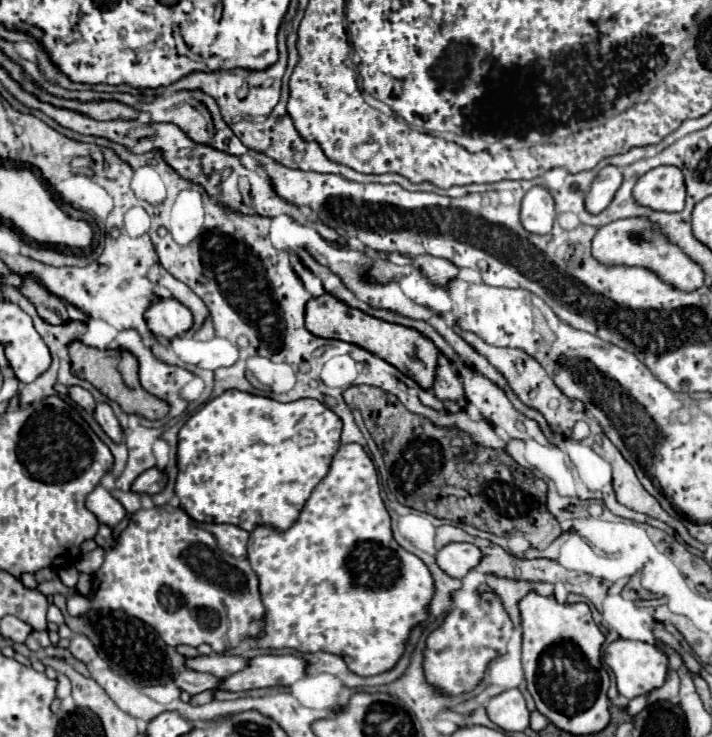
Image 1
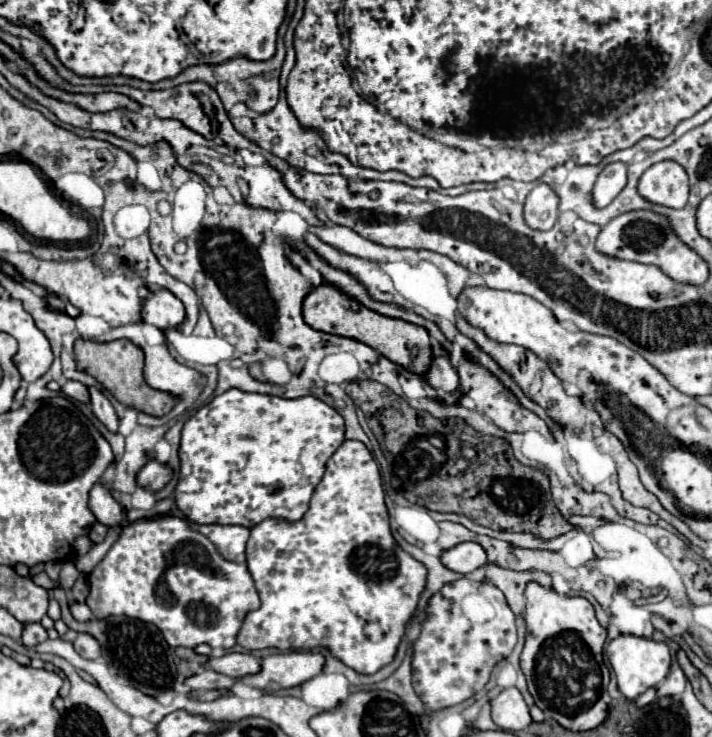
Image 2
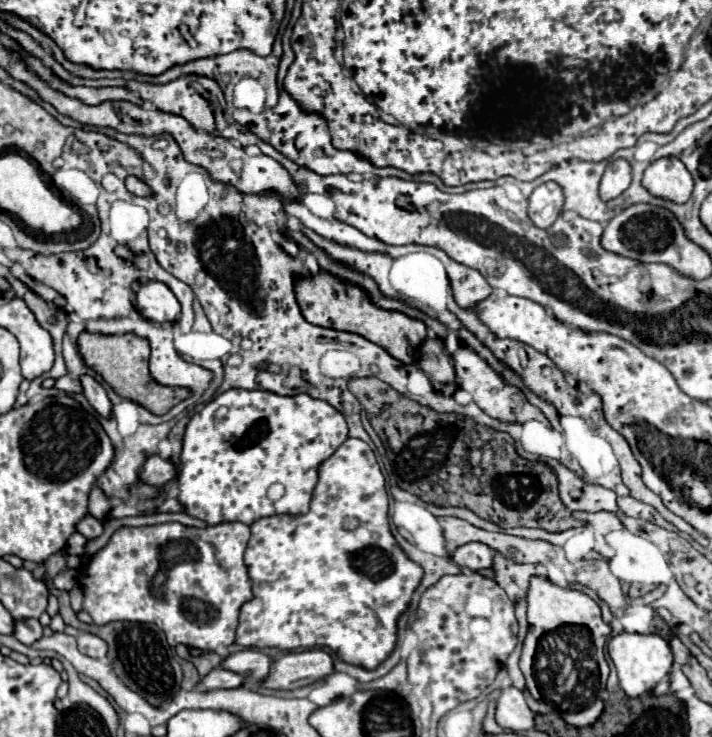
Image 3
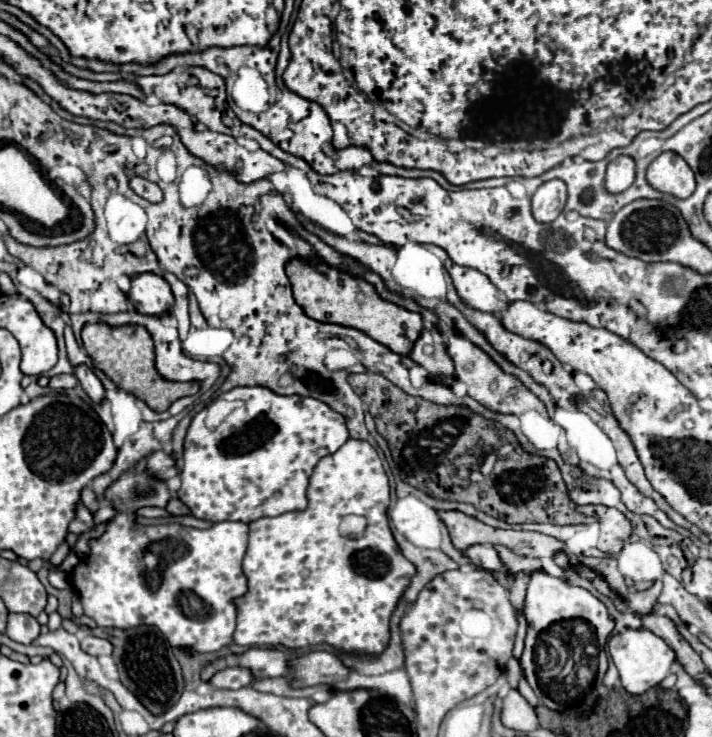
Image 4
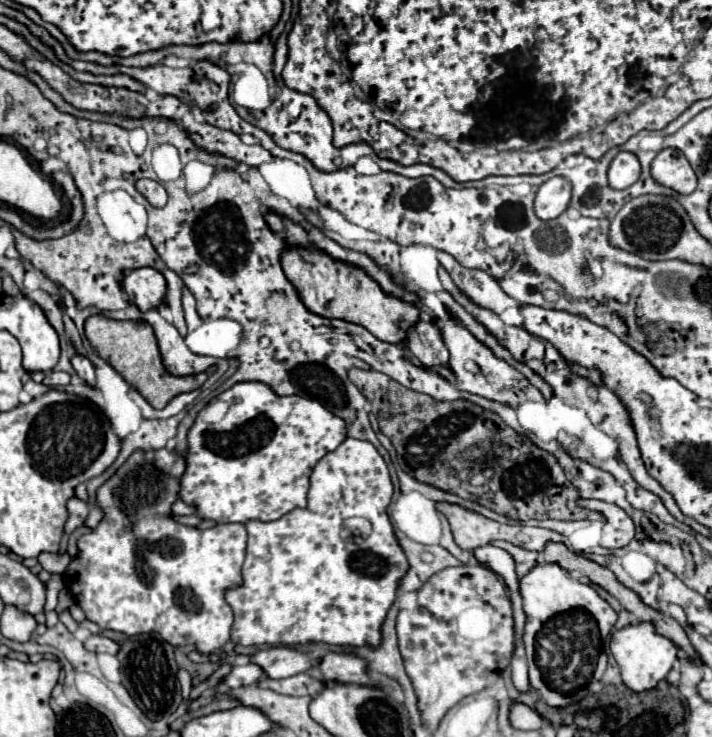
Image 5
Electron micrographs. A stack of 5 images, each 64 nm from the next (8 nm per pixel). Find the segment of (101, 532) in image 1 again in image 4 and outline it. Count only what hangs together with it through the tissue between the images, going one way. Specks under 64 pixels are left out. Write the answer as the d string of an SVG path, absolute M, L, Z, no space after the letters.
M78 502L78 504L76 504L76 518L70 522L68 532L80 534L80 532L86 532L86 530L90 530L90 528L94 528L92 514L90 514L90 510L88 510L84 504Z

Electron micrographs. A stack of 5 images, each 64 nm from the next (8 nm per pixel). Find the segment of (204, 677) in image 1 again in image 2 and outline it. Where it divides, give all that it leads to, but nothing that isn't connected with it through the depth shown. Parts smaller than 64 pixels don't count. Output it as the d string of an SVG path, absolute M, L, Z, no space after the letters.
M206 668L200 674L190 676L184 684L190 690L222 690L222 688L232 688L236 684L236 678L230 678L230 676L224 676L220 672Z

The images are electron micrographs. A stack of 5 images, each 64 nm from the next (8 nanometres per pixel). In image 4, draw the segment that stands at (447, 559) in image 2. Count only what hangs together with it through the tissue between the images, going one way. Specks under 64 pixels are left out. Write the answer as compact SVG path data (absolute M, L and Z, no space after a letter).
M476 544L476 546L470 546L468 550L464 550L464 554L466 554L478 568L484 568L484 570L490 570L490 572L508 572L508 568L506 568L504 562L500 560L500 556L498 556L498 552L494 550L494 546Z

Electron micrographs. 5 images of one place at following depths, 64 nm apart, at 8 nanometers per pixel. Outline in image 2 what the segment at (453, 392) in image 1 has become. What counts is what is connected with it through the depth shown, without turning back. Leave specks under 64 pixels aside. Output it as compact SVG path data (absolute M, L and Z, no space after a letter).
M432 354L432 364L426 372L426 380L430 386L442 388L446 392L454 392L458 388L456 368L450 364L446 354Z

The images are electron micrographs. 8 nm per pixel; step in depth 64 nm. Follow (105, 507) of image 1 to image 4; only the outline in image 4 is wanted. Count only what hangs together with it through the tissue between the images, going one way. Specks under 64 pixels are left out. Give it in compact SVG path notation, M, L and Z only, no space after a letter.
M90 486L82 488L82 492L80 492L80 500L82 500L82 504L84 504L88 510L96 512L98 502L96 502L96 496L94 496L94 492L92 492L92 488L90 488Z

